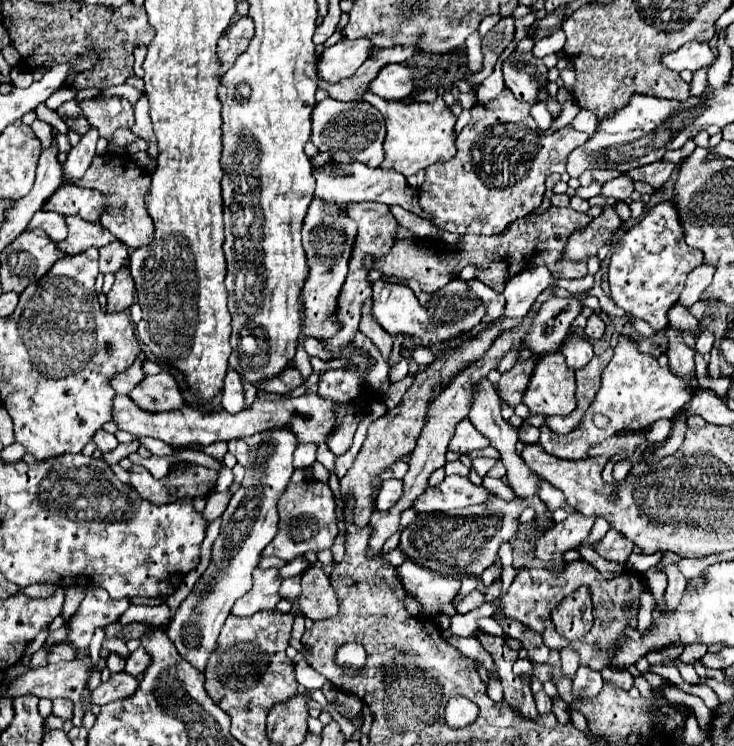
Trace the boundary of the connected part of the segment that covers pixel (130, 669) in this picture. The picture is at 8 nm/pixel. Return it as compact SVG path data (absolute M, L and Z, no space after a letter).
M137 649L137 651L133 651L133 653L129 655L123 673L129 673L129 675L137 677L137 675L143 673L145 667L147 667L147 653L143 653L143 649Z

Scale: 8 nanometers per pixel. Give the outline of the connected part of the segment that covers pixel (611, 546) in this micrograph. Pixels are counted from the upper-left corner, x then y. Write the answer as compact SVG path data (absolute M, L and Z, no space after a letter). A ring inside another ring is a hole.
M613 529L607 531L607 535L603 537L603 541L595 547L595 551L603 557L603 559L609 559L609 561L621 561L621 563L627 563L631 551L633 551L633 543L623 537L621 533L615 533Z

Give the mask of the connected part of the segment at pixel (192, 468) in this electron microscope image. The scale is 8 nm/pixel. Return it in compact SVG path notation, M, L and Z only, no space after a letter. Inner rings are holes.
M133 465L129 469L129 485L147 501L155 505L165 505L181 497L201 497L209 495L217 481L217 471L205 469L201 465L187 465L183 473L169 473L165 479L153 479L143 465Z

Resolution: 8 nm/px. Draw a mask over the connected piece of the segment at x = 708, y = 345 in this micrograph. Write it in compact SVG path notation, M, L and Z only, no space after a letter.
M705 329L705 331L701 331L701 335L699 335L697 343L695 343L695 349L697 349L701 355L705 355L705 353L709 353L709 351L713 349L713 343L715 343L715 335Z

